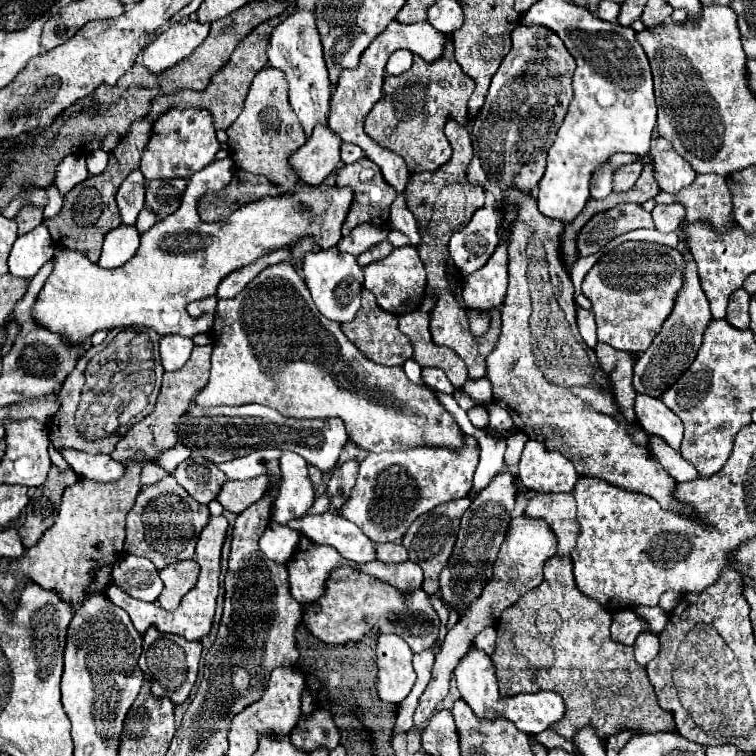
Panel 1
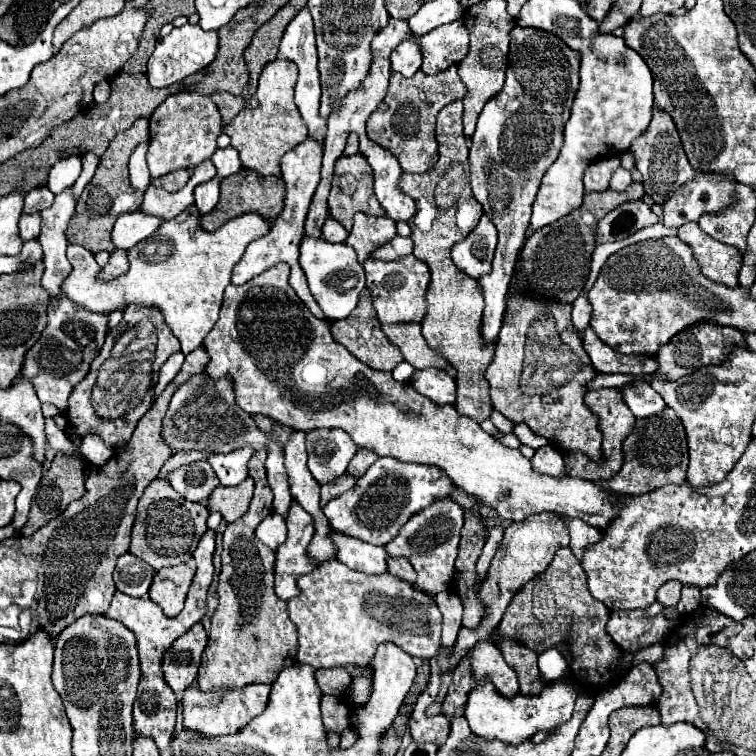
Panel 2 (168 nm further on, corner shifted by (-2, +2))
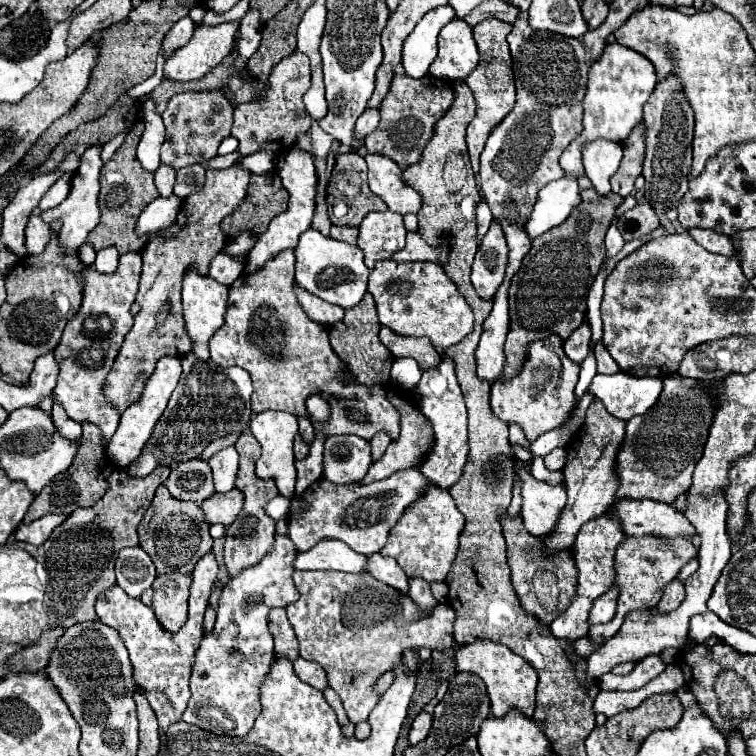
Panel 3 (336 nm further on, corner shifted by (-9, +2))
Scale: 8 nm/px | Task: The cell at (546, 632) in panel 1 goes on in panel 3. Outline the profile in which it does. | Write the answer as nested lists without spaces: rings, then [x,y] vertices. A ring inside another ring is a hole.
[[[502,514],[502,528],[508,544],[508,566],[512,570],[512,586],[518,594],[520,606],[538,618],[542,626],[550,626],[554,618],[558,618],[570,602],[576,598],[578,588],[578,568],[570,554],[570,550],[562,550],[554,556],[542,556],[538,554],[538,538],[526,532],[520,516],[508,518]]]

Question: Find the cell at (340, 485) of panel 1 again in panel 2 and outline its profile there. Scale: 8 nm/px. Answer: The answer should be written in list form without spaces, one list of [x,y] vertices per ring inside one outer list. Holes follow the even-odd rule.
[[[361,448],[361,450],[355,454],[355,458],[351,460],[351,466],[347,468],[347,474],[359,474],[359,476],[363,476],[365,470],[367,470],[377,458],[379,458],[379,456],[377,456],[375,450]]]

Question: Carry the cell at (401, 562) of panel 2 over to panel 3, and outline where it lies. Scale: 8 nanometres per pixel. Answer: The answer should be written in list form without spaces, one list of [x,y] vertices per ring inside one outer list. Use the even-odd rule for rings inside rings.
[[[410,578],[410,590],[408,590],[410,598],[418,604],[420,610],[428,610],[432,606],[436,606],[438,602],[434,600],[432,592],[430,592],[430,584],[422,578]]]

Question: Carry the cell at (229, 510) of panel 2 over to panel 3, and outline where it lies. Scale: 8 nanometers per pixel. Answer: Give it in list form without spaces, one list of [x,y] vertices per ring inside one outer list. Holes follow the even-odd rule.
[[[238,488],[226,492],[226,494],[216,492],[206,502],[202,502],[206,522],[210,522],[210,524],[220,522],[224,526],[230,526],[236,520],[242,506],[244,506],[244,498],[242,498],[242,492]]]

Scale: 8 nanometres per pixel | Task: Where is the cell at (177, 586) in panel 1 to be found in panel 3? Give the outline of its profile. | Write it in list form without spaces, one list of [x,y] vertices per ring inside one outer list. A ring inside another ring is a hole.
[[[164,574],[164,576],[158,576],[154,580],[154,586],[150,590],[146,590],[140,600],[150,606],[154,612],[156,612],[156,618],[160,620],[160,624],[168,630],[168,632],[178,632],[186,618],[188,618],[188,594],[190,594],[190,586],[192,586],[192,578],[186,576],[186,574]]]

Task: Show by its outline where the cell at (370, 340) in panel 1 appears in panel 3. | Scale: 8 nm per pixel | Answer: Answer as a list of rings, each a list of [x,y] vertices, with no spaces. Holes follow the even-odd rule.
[[[362,302],[350,310],[346,310],[344,318],[330,326],[330,344],[336,350],[336,354],[348,364],[354,378],[362,384],[374,384],[374,382],[390,382],[390,368],[394,362],[394,356],[386,352],[386,346],[382,346],[378,338],[380,322],[376,318],[376,306],[370,302]]]

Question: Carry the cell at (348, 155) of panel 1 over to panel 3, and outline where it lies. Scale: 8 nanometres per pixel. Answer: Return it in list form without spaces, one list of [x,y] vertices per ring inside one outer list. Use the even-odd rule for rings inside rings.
[[[366,108],[366,112],[356,120],[356,128],[354,128],[356,136],[358,136],[360,140],[364,140],[368,134],[372,134],[372,132],[376,130],[378,120],[380,120],[378,108]]]

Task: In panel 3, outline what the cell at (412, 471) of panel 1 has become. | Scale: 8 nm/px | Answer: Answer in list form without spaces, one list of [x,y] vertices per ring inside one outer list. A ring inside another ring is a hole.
[[[418,468],[398,470],[398,474],[372,484],[332,484],[318,480],[304,492],[304,500],[310,504],[310,510],[290,516],[288,536],[296,544],[298,552],[310,550],[322,538],[338,538],[360,554],[380,552],[390,536],[390,530],[406,512],[406,506],[422,498],[430,486],[434,486],[434,482],[424,478]]]

